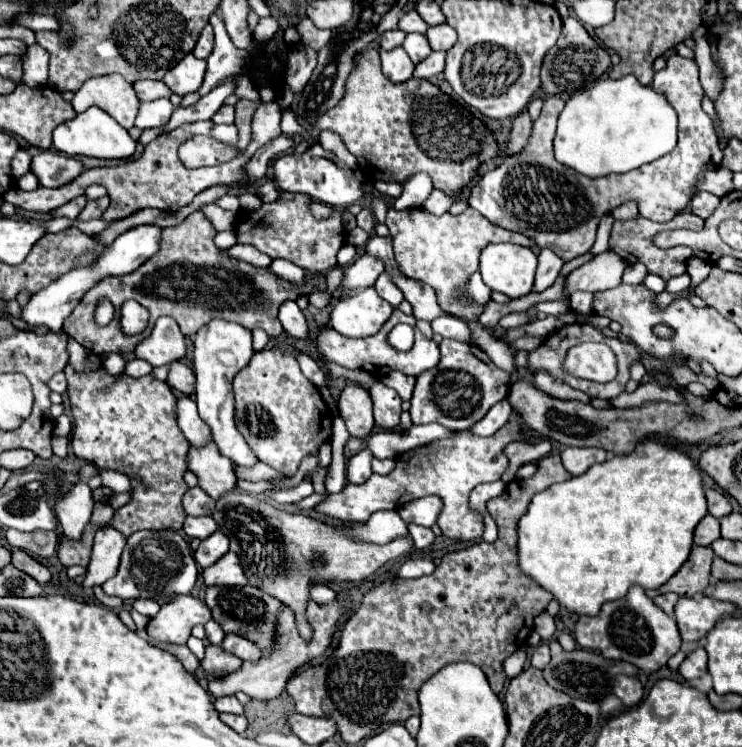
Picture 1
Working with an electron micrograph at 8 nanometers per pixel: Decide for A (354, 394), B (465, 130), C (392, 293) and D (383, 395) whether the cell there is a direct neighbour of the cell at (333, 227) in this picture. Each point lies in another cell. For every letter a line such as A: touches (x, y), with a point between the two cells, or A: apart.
A: apart
B: apart
C: apart
D: apart

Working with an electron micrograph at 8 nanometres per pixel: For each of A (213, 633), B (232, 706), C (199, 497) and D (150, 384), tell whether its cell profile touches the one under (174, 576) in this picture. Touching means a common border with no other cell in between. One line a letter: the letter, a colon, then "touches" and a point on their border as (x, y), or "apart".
A: apart
B: apart
C: apart
D: touches (153, 530)

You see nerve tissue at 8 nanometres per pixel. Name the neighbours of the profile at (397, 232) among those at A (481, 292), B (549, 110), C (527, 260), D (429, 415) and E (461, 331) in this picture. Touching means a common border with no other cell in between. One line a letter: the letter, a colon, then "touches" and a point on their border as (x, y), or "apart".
A: touches (469, 297)
B: touches (503, 227)
C: touches (502, 242)
D: touches (491, 359)
E: touches (464, 321)

